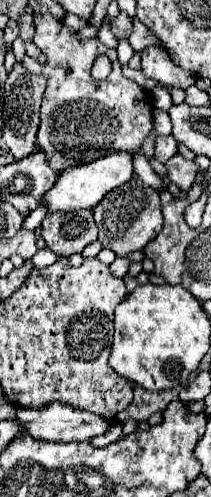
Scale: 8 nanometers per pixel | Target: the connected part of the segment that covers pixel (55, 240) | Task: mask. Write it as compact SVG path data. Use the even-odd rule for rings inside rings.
M72 210L48 214L40 226L46 246L62 258L82 252L96 240L92 210Z

